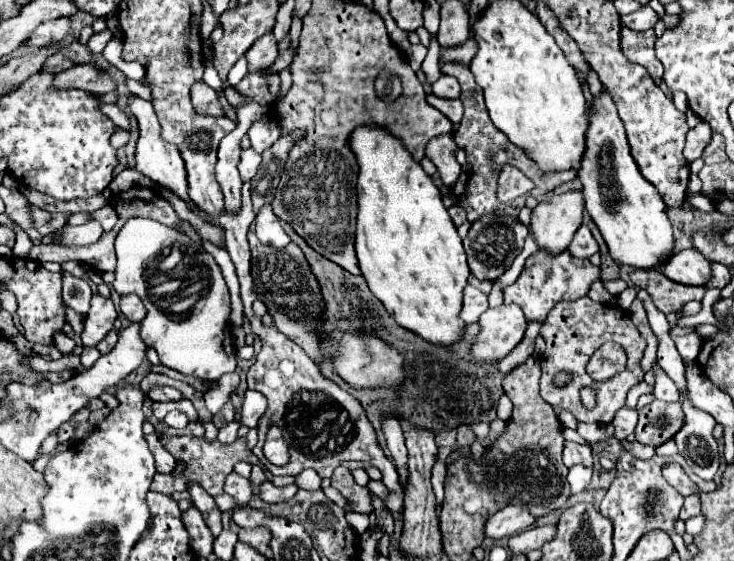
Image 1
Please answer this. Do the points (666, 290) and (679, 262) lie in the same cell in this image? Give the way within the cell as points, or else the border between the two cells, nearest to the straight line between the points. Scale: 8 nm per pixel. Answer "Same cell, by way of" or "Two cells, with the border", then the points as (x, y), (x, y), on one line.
Two cells, with the border (660, 269), (668, 279), (676, 283), (692, 287), (708, 286)

